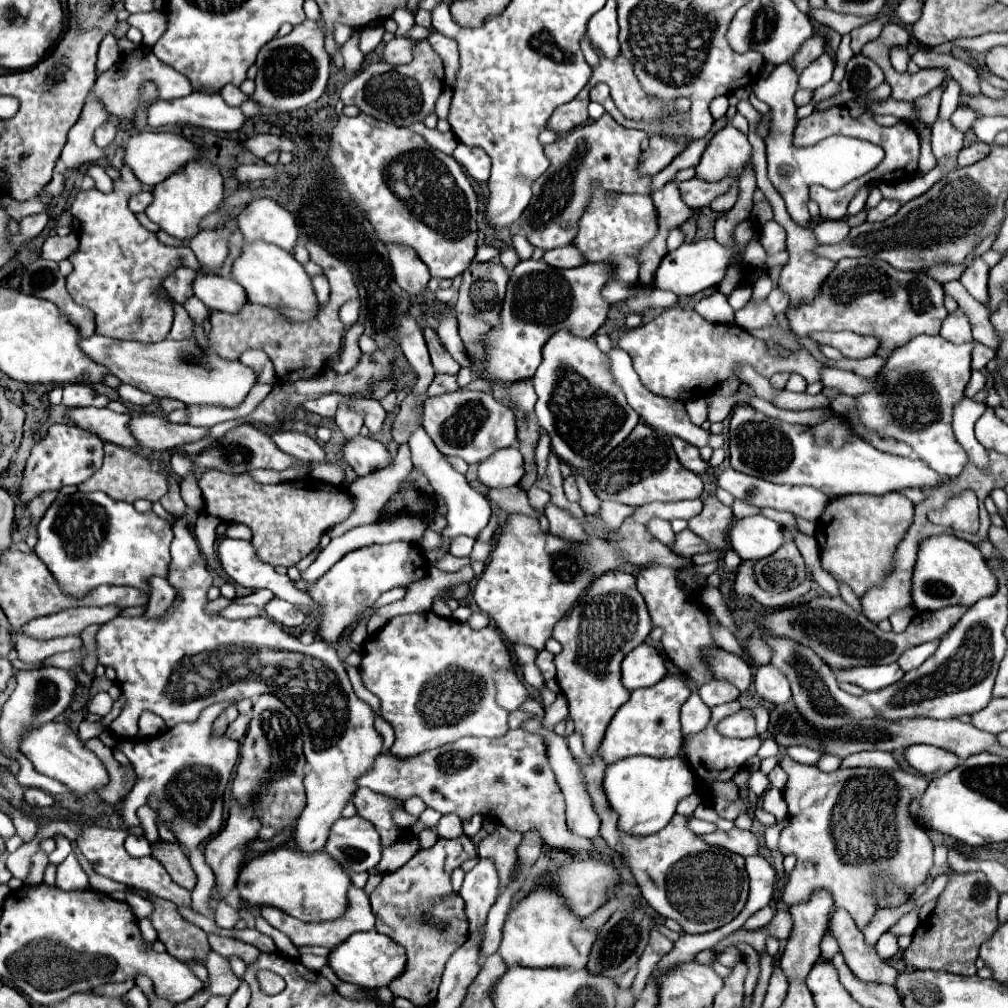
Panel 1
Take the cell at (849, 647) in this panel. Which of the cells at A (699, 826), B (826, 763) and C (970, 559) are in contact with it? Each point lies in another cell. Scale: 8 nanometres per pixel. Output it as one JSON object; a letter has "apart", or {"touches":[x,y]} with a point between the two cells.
{"A":"apart","B":"apart","C":{"touches":[944,607]}}

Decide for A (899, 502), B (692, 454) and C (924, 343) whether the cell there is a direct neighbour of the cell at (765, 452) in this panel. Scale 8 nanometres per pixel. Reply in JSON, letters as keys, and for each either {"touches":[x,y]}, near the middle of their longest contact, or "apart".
{"A":{"touches":[870,494]},"B":"apart","C":{"touches":[932,467]}}

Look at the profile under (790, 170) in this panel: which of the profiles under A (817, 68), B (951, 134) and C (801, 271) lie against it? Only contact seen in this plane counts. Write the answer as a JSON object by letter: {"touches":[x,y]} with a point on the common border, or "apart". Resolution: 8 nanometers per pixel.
{"A":{"touches":[798,80]},"B":"apart","C":{"touches":[778,191]}}

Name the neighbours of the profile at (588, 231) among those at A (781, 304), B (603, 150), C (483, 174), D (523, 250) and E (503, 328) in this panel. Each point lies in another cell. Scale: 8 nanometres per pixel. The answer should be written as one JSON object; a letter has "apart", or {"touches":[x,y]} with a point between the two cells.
{"A":"apart","B":{"touches":[605,189]},"C":"apart","D":"apart","E":{"touches":[602,263]}}

